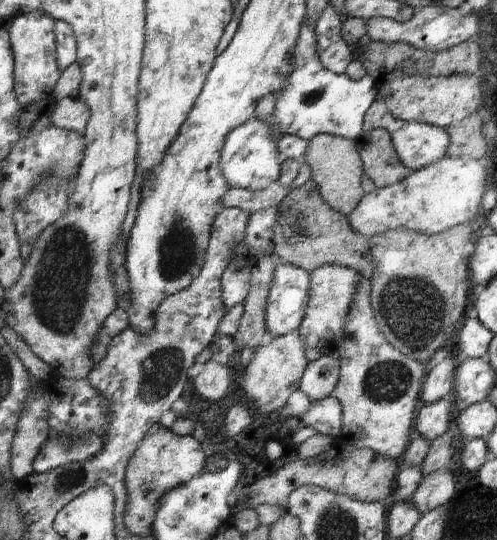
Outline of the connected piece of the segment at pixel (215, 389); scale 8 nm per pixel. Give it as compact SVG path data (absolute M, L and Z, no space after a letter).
M209 358L205 363L205 369L194 378L192 386L205 400L220 404L227 394L227 388L231 384L229 369L226 365Z

